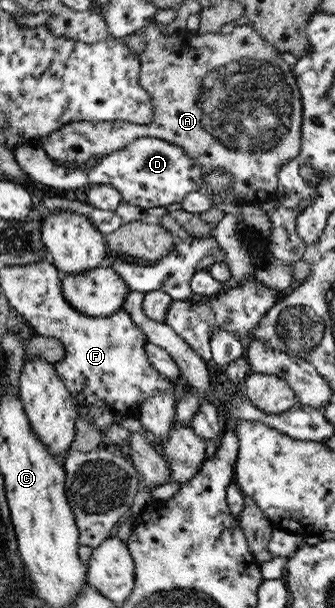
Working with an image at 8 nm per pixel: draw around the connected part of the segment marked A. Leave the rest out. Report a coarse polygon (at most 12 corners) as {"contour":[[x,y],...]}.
{"contour":[[245,21],[176,39],[154,22],[151,122],[65,124],[47,157],[86,165],[177,145],[235,206],[261,206],[300,149],[292,66]]}

